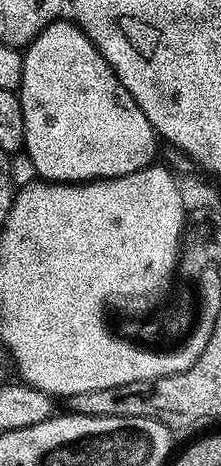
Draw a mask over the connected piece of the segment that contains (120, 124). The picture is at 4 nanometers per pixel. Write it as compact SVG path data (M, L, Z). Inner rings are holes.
M62 21L49 22L35 38L30 39L29 46L25 47L22 54L22 85L18 87L16 93L24 112L24 136L26 137L24 154L30 157L30 162L34 165L35 172L38 173L37 177L48 182L81 184L96 182L101 178L123 178L132 172L143 170L145 166L149 166L155 161L154 153L157 152L158 145L160 145L152 124L148 124L148 116L144 116L144 112L140 112L140 104L136 104L136 100L132 100L132 92L128 92L128 88L124 88L124 84L120 84L116 72L92 44L90 37L73 21Z

